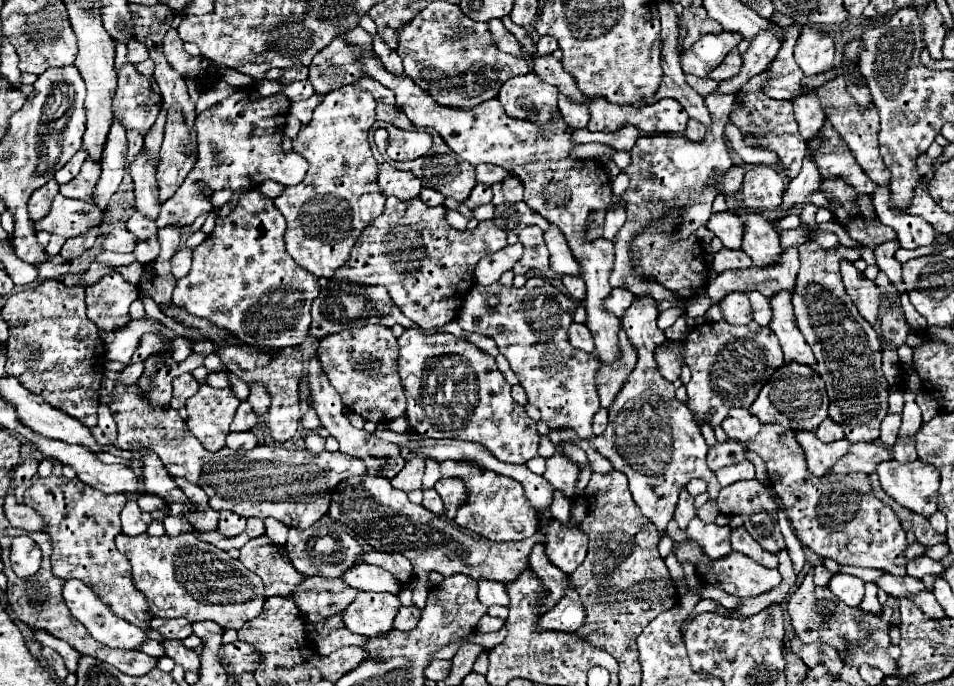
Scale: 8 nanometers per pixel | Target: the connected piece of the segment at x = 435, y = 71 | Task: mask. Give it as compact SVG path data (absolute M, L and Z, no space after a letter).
M434 1L412 21L398 29L396 53L402 57L404 73L426 89L440 105L476 105L498 95L500 85L514 75L528 73L524 59L502 53L492 39L488 23L466 17L458 5Z

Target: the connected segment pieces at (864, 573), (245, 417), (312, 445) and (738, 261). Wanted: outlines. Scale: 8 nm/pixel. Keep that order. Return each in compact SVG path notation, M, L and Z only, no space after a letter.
M848 565L841 566L839 572L860 577L865 583L874 582L877 578L885 574L884 572L876 569L852 567Z
M242 401L238 411L236 411L236 417L234 417L232 425L230 425L230 431L250 431L256 425L258 425L258 419L254 417L254 413L250 409L250 403Z
M312 431L306 435L304 443L306 443L306 449L310 449L314 454L321 453L325 447L325 439L320 437L318 433L312 433Z
M722 247L718 253L712 255L712 269L718 273L722 273L726 269L746 269L750 265L752 265L752 261L750 261L750 257L746 257L746 253L742 253L742 249Z

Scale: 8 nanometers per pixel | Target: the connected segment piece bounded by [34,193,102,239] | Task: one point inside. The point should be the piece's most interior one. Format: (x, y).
(68, 217)

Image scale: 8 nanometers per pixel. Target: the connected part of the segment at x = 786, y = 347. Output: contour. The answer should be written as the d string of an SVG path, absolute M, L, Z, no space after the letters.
M778 291L768 299L770 309L772 309L772 321L770 329L776 333L780 347L784 351L786 361L798 361L798 363L808 363L814 367L814 355L806 339L802 337L794 313L792 313L792 303L790 303L790 291Z

